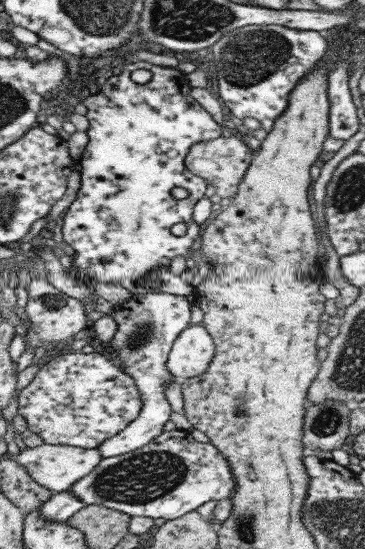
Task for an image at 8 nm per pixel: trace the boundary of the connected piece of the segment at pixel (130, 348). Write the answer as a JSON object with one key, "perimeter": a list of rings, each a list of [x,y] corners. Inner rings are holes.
{"perimeter":[[[169,293],[134,295],[127,303],[112,307],[111,318],[117,324],[117,331],[109,343],[102,344],[101,351],[107,357],[109,352],[117,352],[123,366],[122,371],[133,379],[139,392],[141,407],[135,420],[125,429],[96,447],[102,458],[139,449],[163,432],[163,426],[169,420],[171,412],[164,391],[166,383],[173,378],[169,370],[165,369],[165,363],[174,339],[190,324],[190,307],[186,297]]]}

